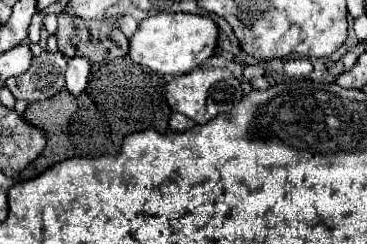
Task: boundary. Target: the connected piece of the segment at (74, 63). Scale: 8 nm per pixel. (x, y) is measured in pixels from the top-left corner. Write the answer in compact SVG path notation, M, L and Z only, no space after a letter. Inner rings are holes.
M74 57L68 59L68 69L66 69L66 89L72 95L80 95L86 85L88 85L88 75L90 75L90 61L82 59L82 57Z

